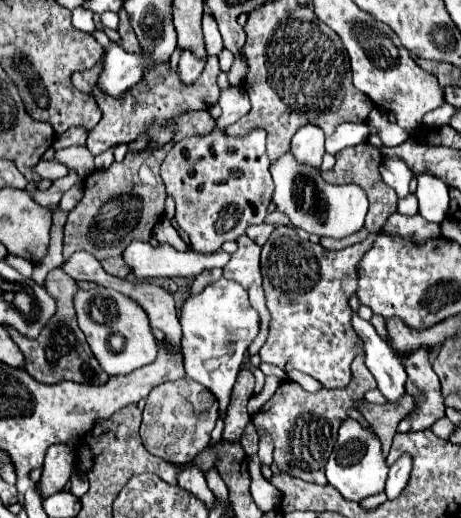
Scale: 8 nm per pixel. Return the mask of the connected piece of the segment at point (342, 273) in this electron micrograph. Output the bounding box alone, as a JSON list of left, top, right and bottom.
[260,214,442,390]

